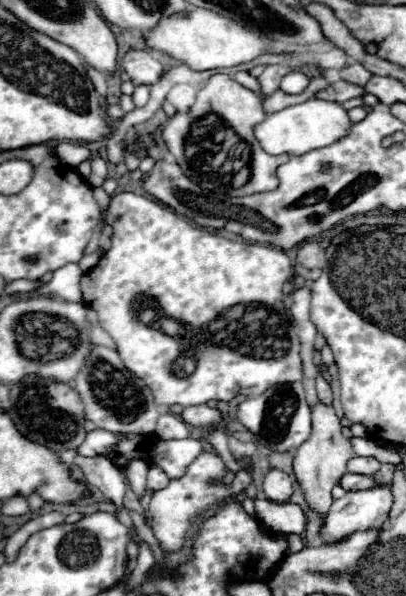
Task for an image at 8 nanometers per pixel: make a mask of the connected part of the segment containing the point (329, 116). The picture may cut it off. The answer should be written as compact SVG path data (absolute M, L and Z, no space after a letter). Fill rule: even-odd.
M313 98L303 104L285 108L281 112L267 114L265 120L255 126L255 138L259 140L263 150L269 154L299 156L299 154L307 154L315 148L329 146L331 142L337 142L343 134L347 134L349 128L351 128L351 120L347 116L347 110L341 104Z

